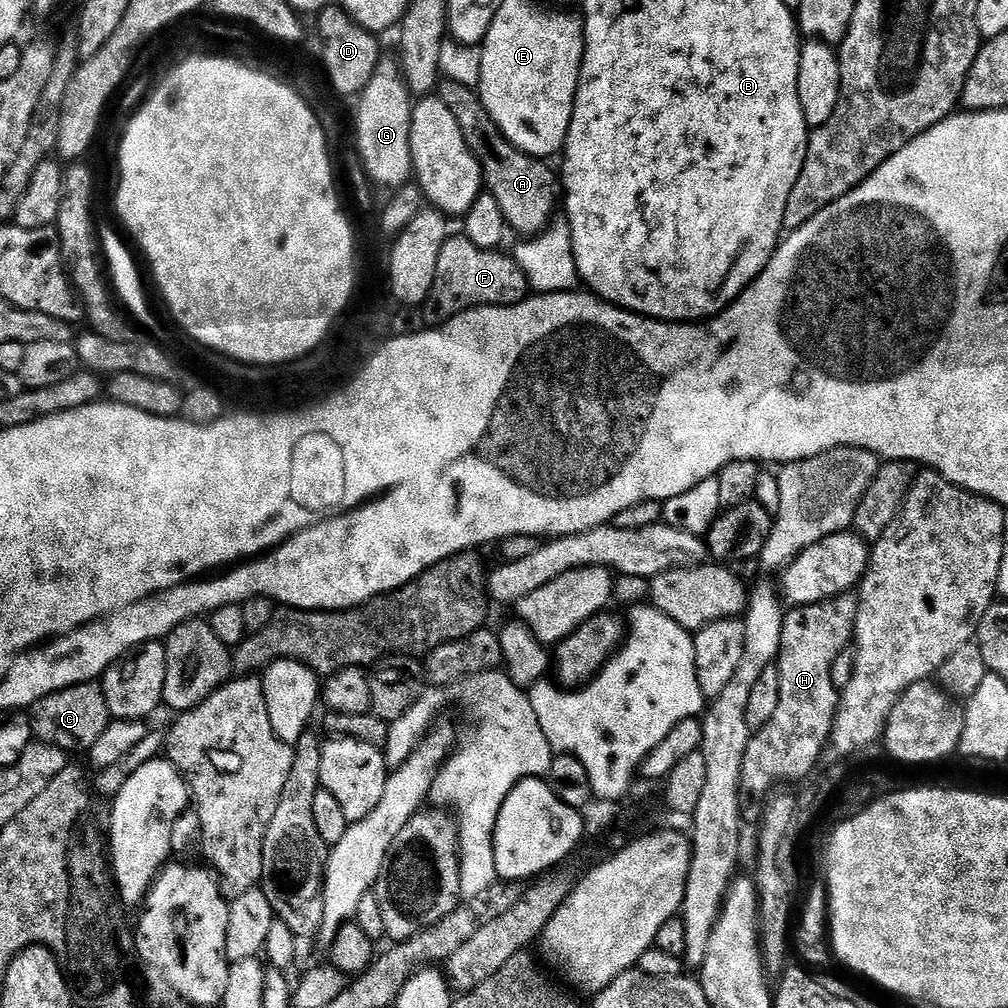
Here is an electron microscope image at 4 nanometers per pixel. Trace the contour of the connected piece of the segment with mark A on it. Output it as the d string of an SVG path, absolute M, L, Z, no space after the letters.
M444 80L439 85L438 98L450 106L450 114L454 114L462 130L462 138L466 138L466 146L470 146L478 158L480 169L484 171L487 195L498 198L498 207L502 209L509 229L517 232L520 238L539 236L552 223L562 200L562 184L557 169L555 172L547 168L543 159L528 156L522 149L514 147L502 130L498 130L494 118L490 118L477 89Z

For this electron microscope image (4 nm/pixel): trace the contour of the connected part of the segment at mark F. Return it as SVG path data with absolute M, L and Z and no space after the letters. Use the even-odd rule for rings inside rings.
M452 234L438 254L438 270L434 274L434 286L424 299L425 325L439 326L453 320L458 314L471 308L506 308L509 304L521 304L529 299L530 289L526 274L516 264L511 255L503 256L503 251L482 250L474 246L463 234Z

